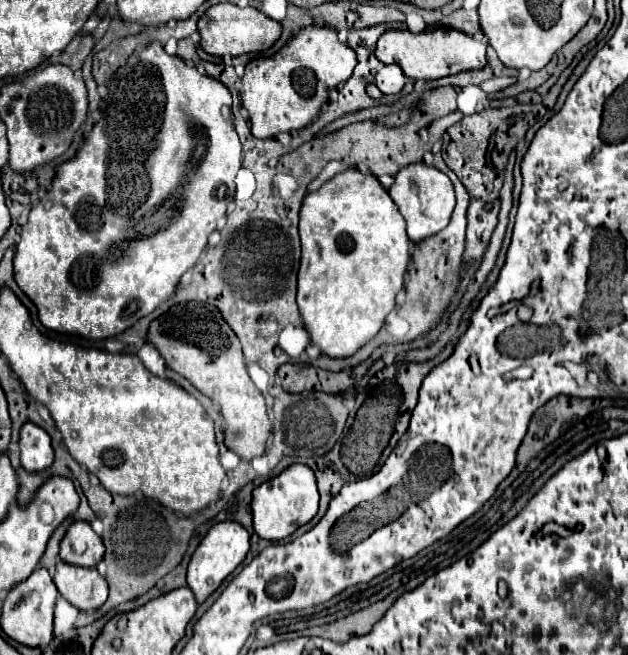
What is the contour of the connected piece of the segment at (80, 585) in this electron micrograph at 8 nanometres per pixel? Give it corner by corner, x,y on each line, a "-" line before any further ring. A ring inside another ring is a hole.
60,562
54,584
60,596
78,610
96,610
108,598
108,582
96,568
78,568

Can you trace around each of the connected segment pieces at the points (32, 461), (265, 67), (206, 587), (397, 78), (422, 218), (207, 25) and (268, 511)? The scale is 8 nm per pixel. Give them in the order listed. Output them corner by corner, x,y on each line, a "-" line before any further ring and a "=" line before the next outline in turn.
32,422
24,424
20,430
20,452
22,466
28,472
42,472
54,462
54,450
48,432
=
328,26
302,28
272,58
254,58
246,64
242,78
242,106
250,112
252,134
256,138
274,138
280,132
306,128
328,100
330,88
344,84
356,66
356,54
338,40
336,30
=
220,522
214,524
208,534
204,536
204,540
200,542
200,546
196,548
196,552
192,554
192,560
188,564
188,588
194,590
194,598
198,604
202,604
246,558
248,548
250,548
250,534
246,532
244,526
240,526
238,522
=
380,66
376,74
376,86
382,90
382,94
398,94
406,84
406,76
400,70
400,66
=
424,162
402,168
394,176
394,186
388,192
408,224
408,236
412,242
422,242
422,240
438,234
440,230
444,230
450,222
450,216
452,216
452,210
456,204
454,186
452,186
450,178
446,178
444,172
440,172
438,168
426,166
=
216,4
210,6
206,10
206,14
200,18
198,22
198,32
202,36
200,46
202,50
206,50
212,56
242,56
242,54
250,54
250,52
262,52
268,50
282,34
282,26
280,22
268,18
266,14
262,14
256,8
238,8
234,4
=
292,464
276,478
260,484
252,492
252,516
254,516
254,532
264,540
282,540
290,536
296,528
308,524
318,512
318,490
316,478
306,464

